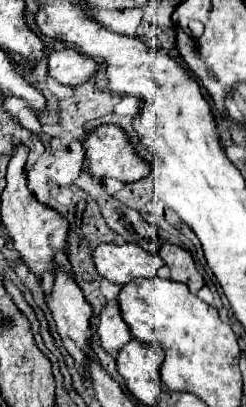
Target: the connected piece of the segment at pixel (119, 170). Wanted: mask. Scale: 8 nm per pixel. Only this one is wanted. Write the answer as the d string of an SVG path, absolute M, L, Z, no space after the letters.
M117 124L97 126L87 136L83 146L85 146L83 170L89 172L91 176L107 176L107 178L115 178L115 180L121 180L121 182L137 182L137 180L151 174L151 164L135 152L135 148L129 142L127 132Z

